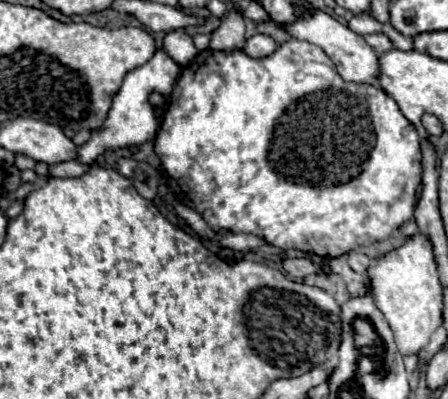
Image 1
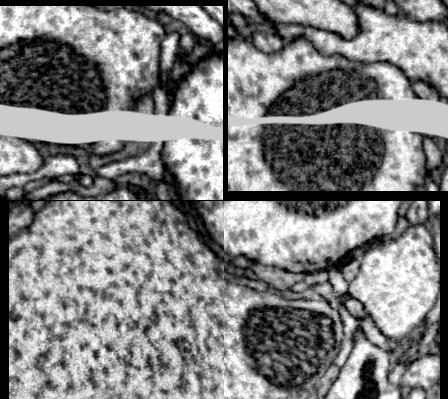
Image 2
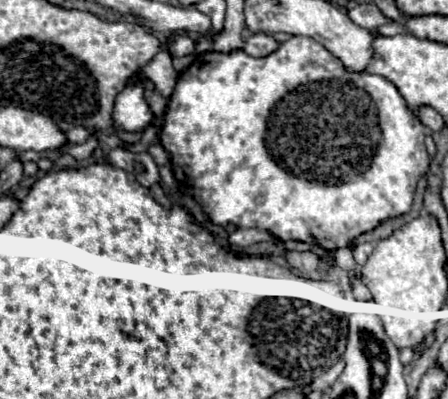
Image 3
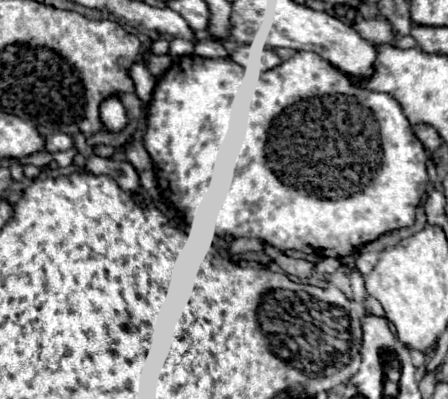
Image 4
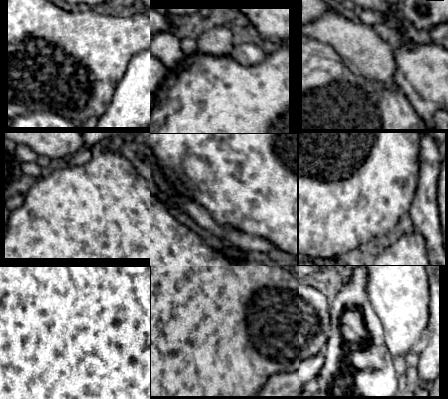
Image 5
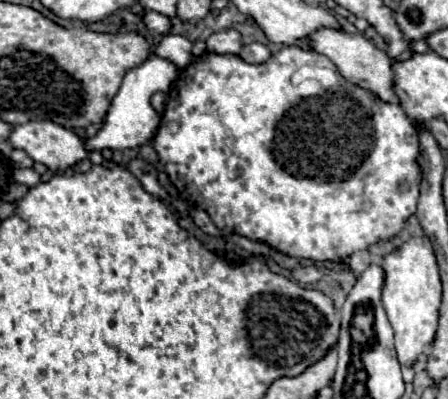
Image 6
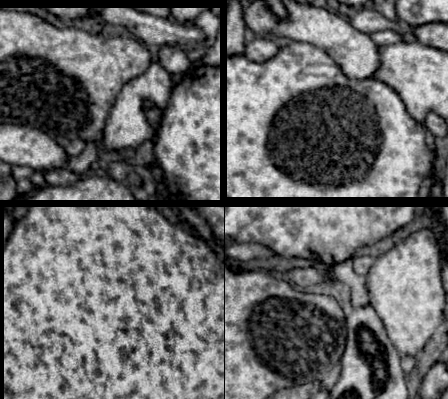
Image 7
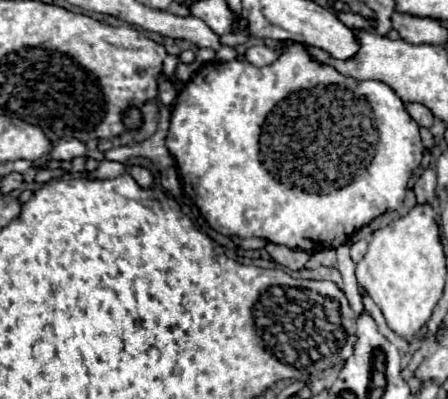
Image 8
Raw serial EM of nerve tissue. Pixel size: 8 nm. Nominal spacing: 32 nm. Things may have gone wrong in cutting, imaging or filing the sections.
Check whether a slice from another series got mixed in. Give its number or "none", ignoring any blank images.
none

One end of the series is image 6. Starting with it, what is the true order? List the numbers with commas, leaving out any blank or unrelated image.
6, 5, 1, 7, 3, 4, 8, 2

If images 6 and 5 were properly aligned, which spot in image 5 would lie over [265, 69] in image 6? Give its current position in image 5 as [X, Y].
[257, 71]

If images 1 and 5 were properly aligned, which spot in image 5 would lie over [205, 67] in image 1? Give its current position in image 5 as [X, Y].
[193, 70]

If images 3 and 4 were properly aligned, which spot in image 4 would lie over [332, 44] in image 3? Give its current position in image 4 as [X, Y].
[338, 60]

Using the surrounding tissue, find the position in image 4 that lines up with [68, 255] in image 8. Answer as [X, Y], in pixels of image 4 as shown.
[62, 257]

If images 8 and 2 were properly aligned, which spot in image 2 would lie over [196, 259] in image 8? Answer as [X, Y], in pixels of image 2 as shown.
[200, 273]

